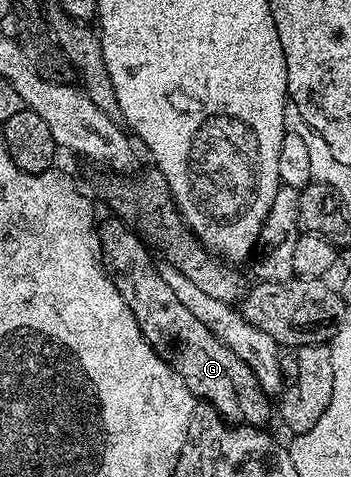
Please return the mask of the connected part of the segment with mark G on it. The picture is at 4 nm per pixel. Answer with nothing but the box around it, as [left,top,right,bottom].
[97,216,275,427]

